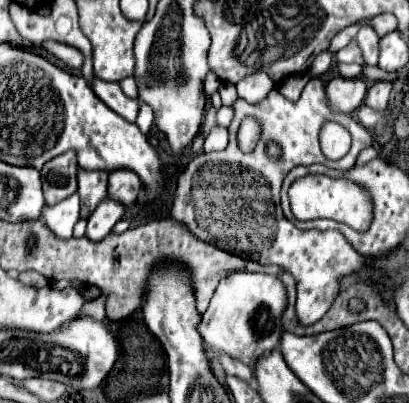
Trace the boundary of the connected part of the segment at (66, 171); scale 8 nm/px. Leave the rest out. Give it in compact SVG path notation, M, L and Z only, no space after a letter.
M66 151L44 165L42 173L42 191L48 205L54 205L72 193L76 193L76 173L78 173L76 151Z

